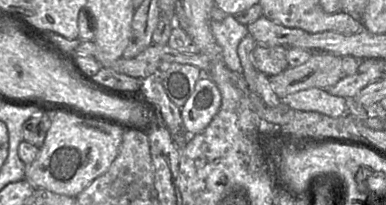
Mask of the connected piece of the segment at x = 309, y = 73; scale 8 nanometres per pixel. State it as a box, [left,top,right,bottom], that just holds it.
[269,54,342,100]

